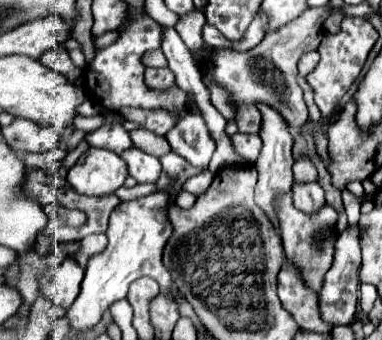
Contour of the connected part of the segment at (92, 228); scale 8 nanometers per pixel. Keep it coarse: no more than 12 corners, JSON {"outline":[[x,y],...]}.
{"outline":[[73,191],[73,205],[89,221],[67,241],[81,241],[89,233],[105,233],[111,211],[121,203],[115,193],[87,197]]}

